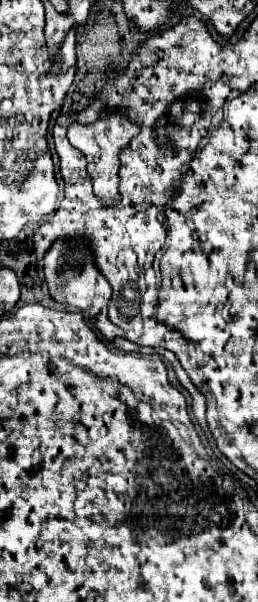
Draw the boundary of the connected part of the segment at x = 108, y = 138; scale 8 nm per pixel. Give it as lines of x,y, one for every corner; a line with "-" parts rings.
124,111
106,113
98,121
90,123
90,125
74,123
72,127
68,127
70,143
86,155
88,173
94,179
94,193
100,195
106,201
112,201
118,195
118,163
120,163
118,153
122,151
122,147
126,147
130,143
130,139
134,135
138,135
138,131
140,129
126,117

